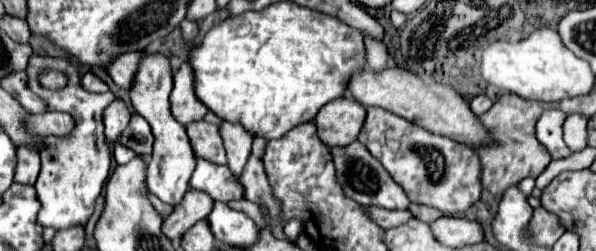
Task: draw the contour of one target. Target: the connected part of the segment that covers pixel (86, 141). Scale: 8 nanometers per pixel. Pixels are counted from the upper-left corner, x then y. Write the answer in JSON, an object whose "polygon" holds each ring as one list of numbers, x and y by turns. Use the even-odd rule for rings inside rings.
{"polygon":[[31,56,27,74,29,74,29,88,47,102,49,110,69,112,75,118,75,128,69,138,49,136,43,142,41,174,35,184,37,198,41,202,37,222,43,228,55,228,55,230,65,230,65,228,75,228,75,226,85,228,95,212,95,200,101,196,107,184,107,178,109,178,111,152,103,136,103,112,115,100,115,96,111,92,91,94,83,90,77,68,61,58],[47,70,63,72,67,76,67,86,61,90,49,90,41,86,39,76]]}

